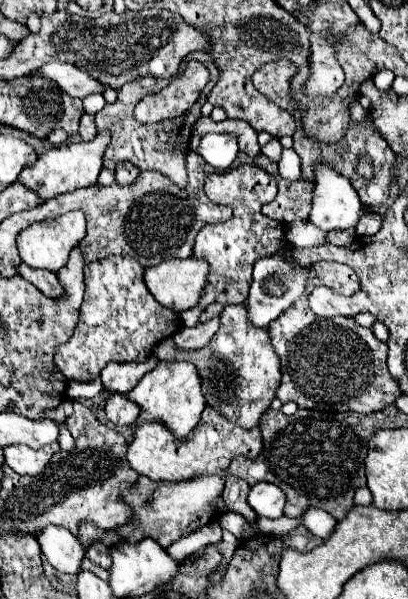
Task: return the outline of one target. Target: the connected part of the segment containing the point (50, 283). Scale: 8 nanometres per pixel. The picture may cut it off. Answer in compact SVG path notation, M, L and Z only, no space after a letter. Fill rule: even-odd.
M22 263L16 269L18 269L20 277L24 277L30 283L34 283L44 295L48 295L48 297L60 297L60 295L64 295L62 287L60 287L60 283L56 279L56 275L52 275L50 271L30 269L28 265L22 265Z

